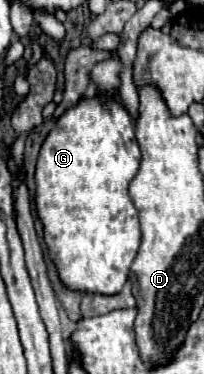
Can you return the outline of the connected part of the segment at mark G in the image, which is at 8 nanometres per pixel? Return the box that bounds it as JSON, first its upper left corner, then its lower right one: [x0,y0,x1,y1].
[35,97,141,295]

